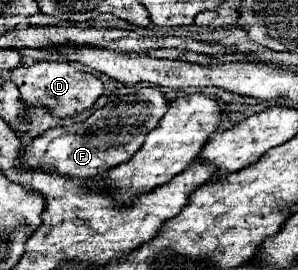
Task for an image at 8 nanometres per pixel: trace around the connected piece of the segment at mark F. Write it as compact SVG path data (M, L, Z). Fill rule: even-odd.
M143 86L139 88L135 94L129 96L121 96L109 104L105 104L103 108L95 110L87 120L77 122L73 126L59 126L59 128L51 128L47 132L43 132L41 136L33 138L33 142L25 148L25 152L19 156L19 164L27 166L27 170L47 170L47 174L63 174L63 176L71 176L71 178L95 178L101 176L103 172L115 168L121 162L127 162L145 142L145 134L149 134L157 122L163 118L163 114L167 112L167 100L161 94L161 90L157 86Z

